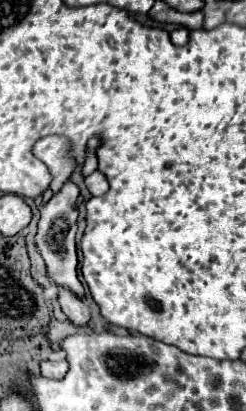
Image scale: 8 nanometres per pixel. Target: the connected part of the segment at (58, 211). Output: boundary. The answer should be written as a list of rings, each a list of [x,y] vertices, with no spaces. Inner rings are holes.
[[[66,183],[60,193],[56,193],[44,207],[42,207],[42,217],[38,221],[38,233],[36,233],[36,245],[46,261],[46,269],[48,275],[52,277],[52,281],[60,287],[70,289],[76,297],[84,299],[84,287],[78,281],[78,273],[76,273],[76,217],[78,217],[78,209],[76,209],[76,197],[80,195],[80,189],[74,183]]]

